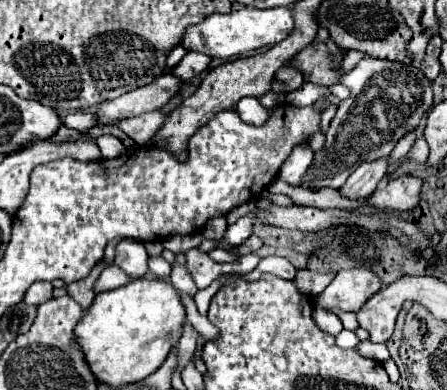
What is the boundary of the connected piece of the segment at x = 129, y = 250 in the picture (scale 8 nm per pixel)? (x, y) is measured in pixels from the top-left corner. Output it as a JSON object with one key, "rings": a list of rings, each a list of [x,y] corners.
{"rings":[[[123,240],[117,244],[115,264],[135,278],[147,274],[147,258],[145,246],[137,240]]]}

